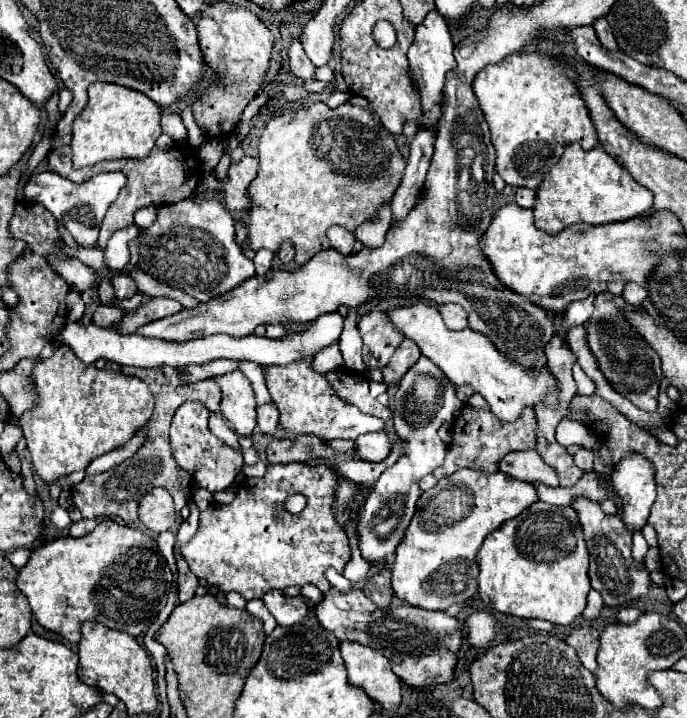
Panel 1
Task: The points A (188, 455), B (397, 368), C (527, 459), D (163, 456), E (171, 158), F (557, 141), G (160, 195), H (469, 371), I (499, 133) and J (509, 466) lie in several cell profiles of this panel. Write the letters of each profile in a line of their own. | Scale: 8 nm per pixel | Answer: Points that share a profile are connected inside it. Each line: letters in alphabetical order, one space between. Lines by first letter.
A
B
C J
D
E G
F I
H

